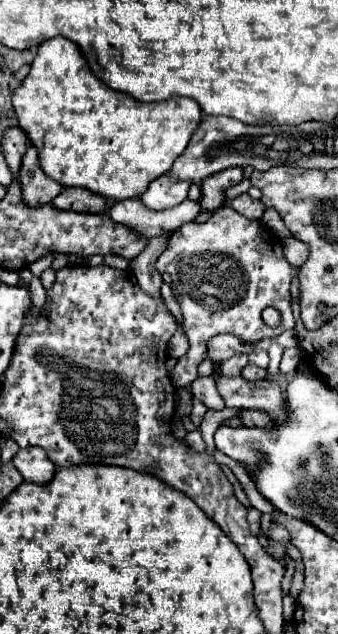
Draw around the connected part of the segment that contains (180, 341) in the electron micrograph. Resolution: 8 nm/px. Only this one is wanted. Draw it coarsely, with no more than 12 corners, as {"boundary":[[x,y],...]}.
{"boundary":[[177,329],[169,341],[169,357],[179,359],[187,353],[187,337]]}

